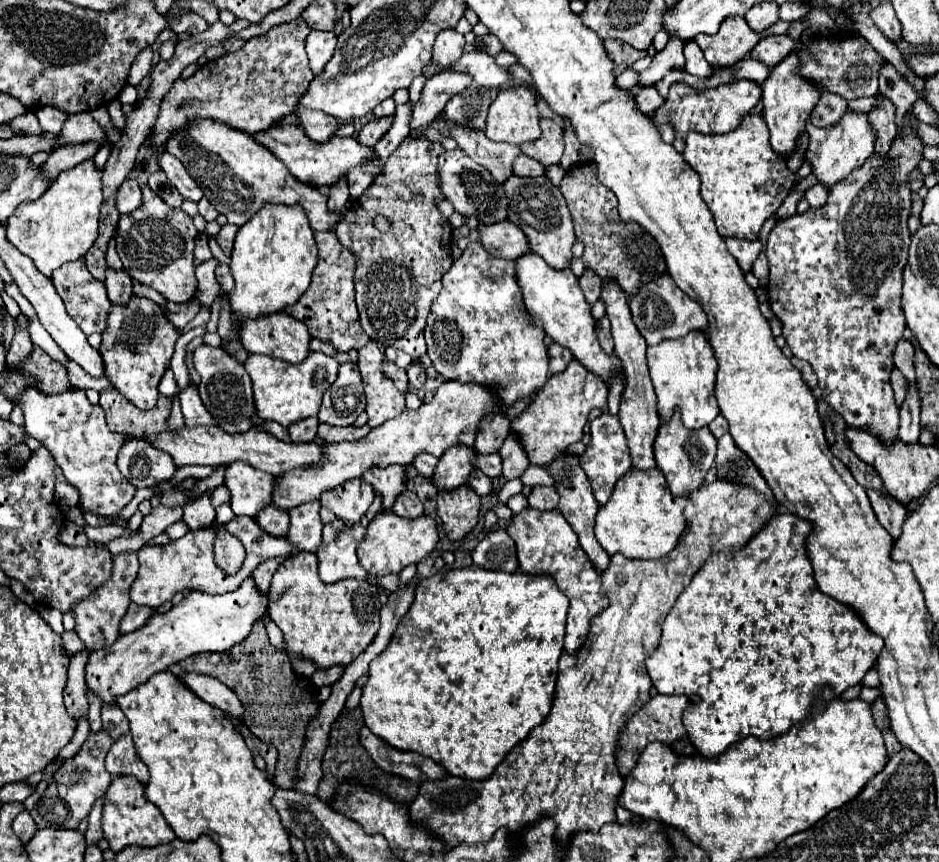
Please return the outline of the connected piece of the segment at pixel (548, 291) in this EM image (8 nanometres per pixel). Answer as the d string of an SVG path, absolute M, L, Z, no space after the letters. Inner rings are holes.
M531 251L515 259L515 271L517 271L517 283L523 293L523 303L529 315L533 317L535 325L543 327L547 337L567 347L579 363L583 363L591 373L601 375L603 381L611 385L611 373L621 371L623 367L615 355L605 355L605 351L601 349L597 341L597 333L595 333L595 321L591 317L591 307L585 301L583 291L573 271L571 269L555 271L539 255Z

